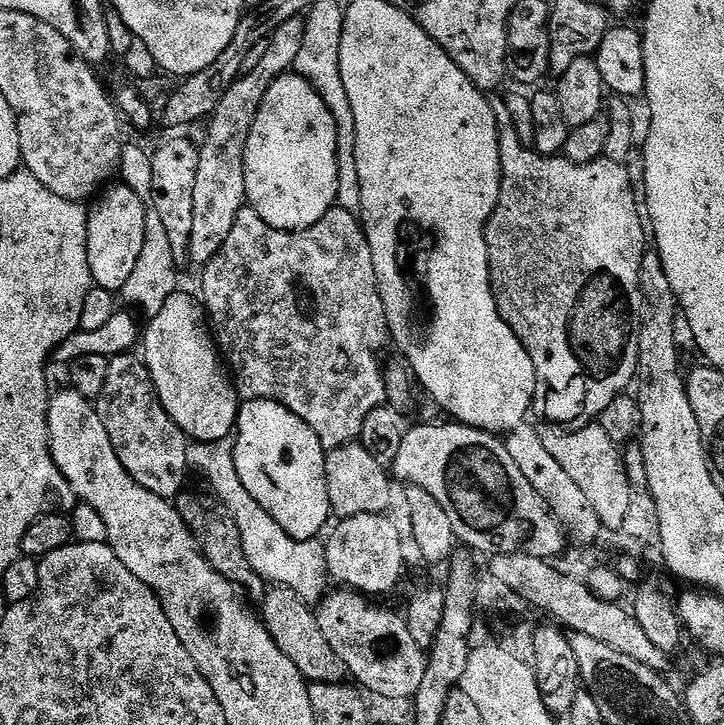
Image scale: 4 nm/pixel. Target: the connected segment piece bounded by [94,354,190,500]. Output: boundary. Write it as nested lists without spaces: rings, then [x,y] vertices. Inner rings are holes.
[[[136,354],[111,357],[108,361],[110,371],[106,374],[106,382],[102,386],[102,394],[95,398],[95,406],[98,410],[98,418],[102,418],[102,426],[106,426],[106,434],[110,434],[110,446],[114,446],[114,454],[118,462],[150,494],[158,494],[163,500],[172,500],[185,491],[184,479],[190,476],[188,467],[189,439],[183,430],[166,414],[162,402],[156,393],[156,387],[152,381],[150,370],[144,364],[143,359]]]

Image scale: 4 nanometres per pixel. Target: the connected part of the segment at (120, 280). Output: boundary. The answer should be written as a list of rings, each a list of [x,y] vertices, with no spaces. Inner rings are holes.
[[[123,182],[105,187],[95,197],[94,203],[88,208],[88,261],[95,287],[110,290],[113,294],[122,293],[141,257],[146,239],[147,214],[148,209],[140,192]]]

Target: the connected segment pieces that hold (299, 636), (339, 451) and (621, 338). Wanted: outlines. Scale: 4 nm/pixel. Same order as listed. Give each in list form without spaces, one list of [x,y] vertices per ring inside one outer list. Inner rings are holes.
[[[272,586],[265,591],[262,601],[262,619],[268,627],[272,641],[298,666],[305,680],[314,684],[339,684],[345,679],[346,669],[342,658],[330,650],[330,642],[322,635],[322,626],[318,626],[318,618],[313,605],[308,604],[294,590]]]
[[[360,442],[331,449],[325,455],[326,488],[330,494],[330,506],[337,517],[358,514],[384,514],[392,504],[393,477],[389,469],[379,464],[374,454]]]
[[[493,95],[490,99],[490,110],[494,110],[494,118],[500,135],[500,193],[496,209],[490,214],[488,223],[484,225],[484,241],[488,251],[488,273],[492,283],[494,302],[498,306],[498,314],[514,330],[518,342],[530,354],[530,362],[534,362],[536,371],[536,399],[534,401],[535,415],[545,416],[547,423],[557,425],[565,430],[585,428],[587,424],[599,421],[600,415],[623,394],[628,383],[638,376],[638,338],[640,328],[644,324],[646,305],[642,286],[639,282],[639,271],[642,270],[642,258],[646,251],[644,232],[646,236],[646,220],[642,208],[636,205],[638,192],[632,189],[632,176],[625,165],[607,158],[601,158],[589,164],[575,164],[565,160],[563,155],[543,156],[535,148],[520,141],[516,133],[516,124],[512,121],[512,112],[502,97]]]

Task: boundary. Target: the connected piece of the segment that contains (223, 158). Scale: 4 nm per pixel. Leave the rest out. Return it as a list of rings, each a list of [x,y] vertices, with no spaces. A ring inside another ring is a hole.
[[[297,18],[282,22],[268,37],[266,54],[258,67],[243,74],[233,82],[230,90],[222,94],[222,102],[213,110],[207,121],[206,142],[199,145],[200,161],[198,178],[194,186],[194,230],[192,231],[191,263],[203,266],[211,262],[214,254],[222,250],[234,218],[246,207],[246,174],[244,173],[244,151],[254,118],[266,98],[266,90],[274,86],[280,76],[291,73],[296,66],[298,50],[302,50],[304,41],[304,20]]]

